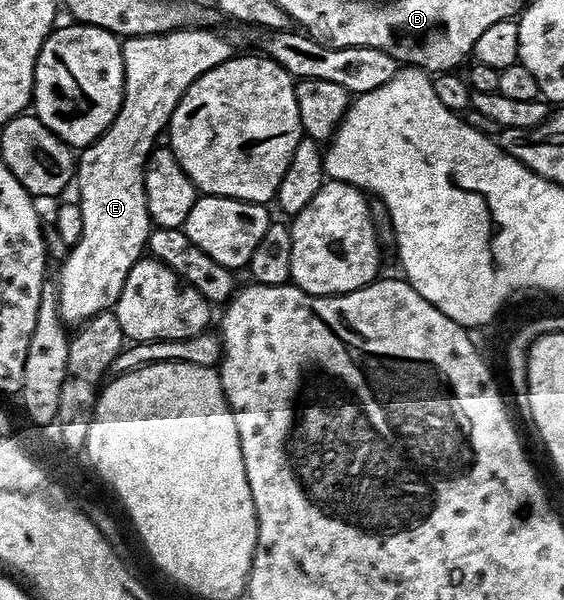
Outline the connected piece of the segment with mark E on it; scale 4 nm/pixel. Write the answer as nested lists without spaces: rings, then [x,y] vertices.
[[[187,26],[184,30],[173,30],[167,34],[153,34],[152,36],[136,36],[135,38],[127,38],[122,42],[123,64],[125,66],[125,74],[123,76],[123,100],[120,104],[119,111],[116,112],[115,119],[112,120],[111,126],[93,143],[85,147],[77,155],[76,158],[76,187],[78,186],[78,195],[76,201],[80,212],[84,212],[84,232],[80,232],[80,240],[76,240],[74,246],[69,247],[65,251],[66,259],[62,262],[62,267],[58,270],[58,278],[56,277],[56,285],[58,288],[58,307],[60,308],[60,316],[67,327],[77,328],[83,322],[89,320],[92,316],[96,316],[105,310],[113,310],[120,292],[124,288],[124,280],[128,280],[128,272],[138,263],[139,258],[143,257],[146,250],[146,242],[150,238],[152,223],[150,213],[148,212],[148,204],[146,203],[146,193],[144,192],[144,172],[146,171],[146,161],[150,159],[150,153],[156,148],[158,137],[163,137],[164,131],[170,125],[170,117],[176,108],[176,104],[182,100],[186,89],[192,85],[198,77],[204,72],[208,72],[212,68],[216,68],[220,64],[224,64],[228,59],[235,57],[236,50],[230,47],[230,42],[219,31],[214,28],[199,28],[197,26]]]

